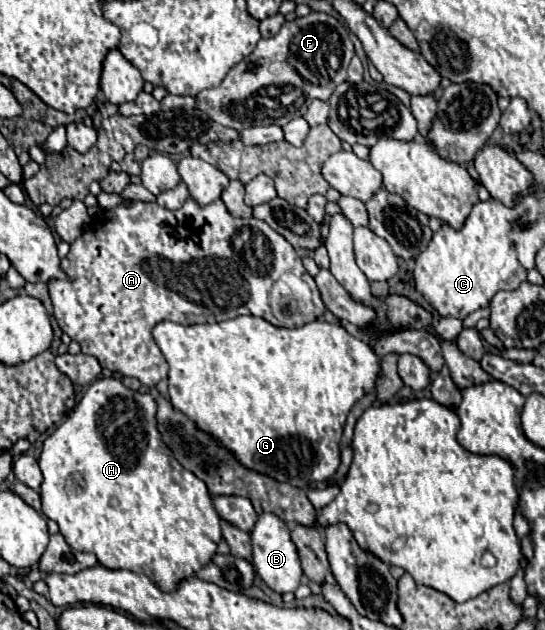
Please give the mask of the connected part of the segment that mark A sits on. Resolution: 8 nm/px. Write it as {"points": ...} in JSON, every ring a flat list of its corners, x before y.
{"points":[[191,198,179,210,167,210,167,208,161,208,155,202,131,202,129,206,119,204,113,210,99,212,91,220,89,228,71,244,69,254,65,256,65,260,61,260,61,270,67,274,67,280,49,280,47,282,49,284,49,296,51,296,51,302,53,302,53,316,59,324,59,328,61,328,61,332,67,332,67,336,71,340,79,342,79,346,83,346,81,352,89,354,89,356,95,356,103,368,117,370,123,376,139,378,141,384,145,384,145,386,155,386,159,380,167,378,167,372,169,372,169,366,167,366,161,350,157,348,157,344,153,342,153,336,151,336,151,330,153,330,155,324,159,324,161,320,183,322,183,324,221,322,221,320,229,320,229,318,251,312,253,316,261,316,261,318,265,318,267,322,271,322,275,326,289,326,291,322,283,322,283,320,277,320,273,316,271,306,269,306,269,290,275,284,275,280,279,280,281,274,285,274,285,272,293,272,295,276,305,276,305,268,303,268,301,258,297,256,295,248,281,234,271,230,265,222,261,222,257,218,233,218,225,210,225,204,221,200,211,202,209,206,197,206,197,202,193,202]]}

